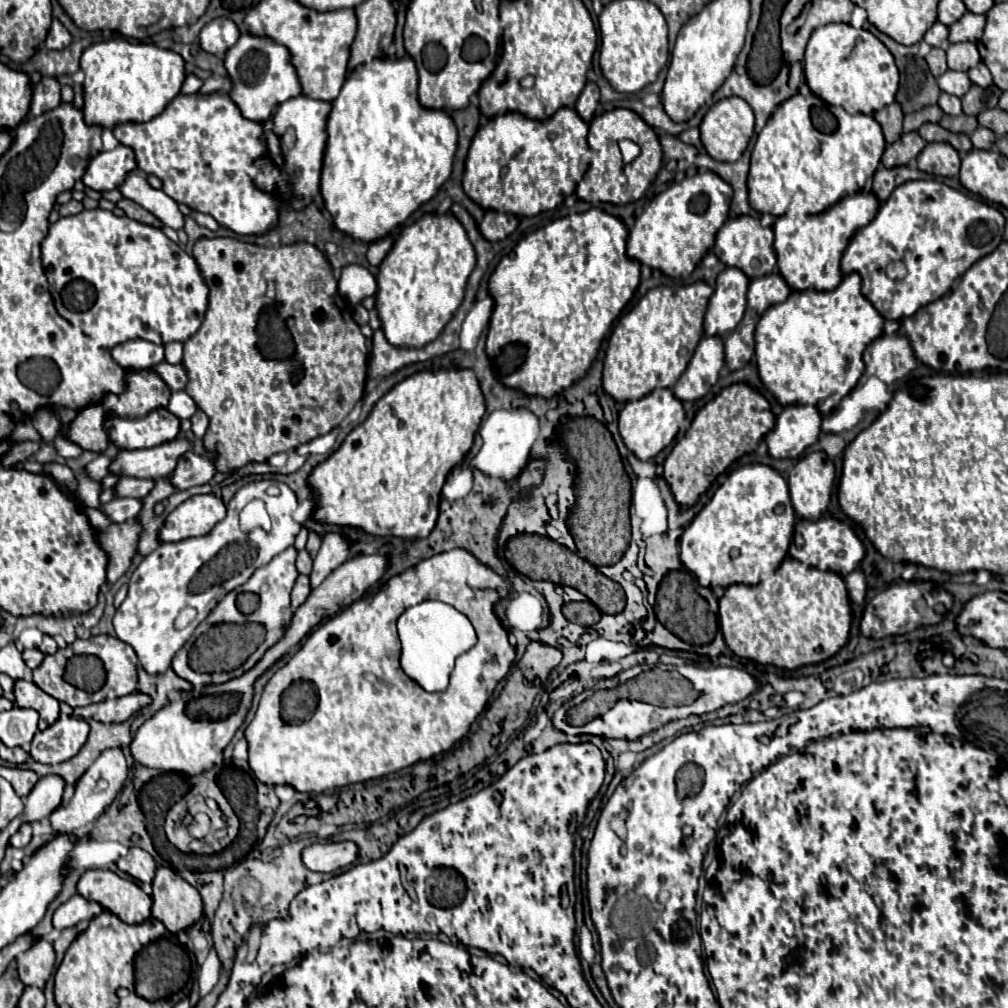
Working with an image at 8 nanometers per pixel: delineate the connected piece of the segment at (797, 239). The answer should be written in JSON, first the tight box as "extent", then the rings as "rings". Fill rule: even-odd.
{"extent":[773,192,879,290],"rings":[[[859,192],[855,196],[839,200],[829,210],[815,216],[779,216],[773,224],[773,250],[777,256],[779,274],[783,280],[787,280],[791,290],[835,290],[843,278],[839,268],[843,250],[847,248],[853,234],[875,218],[877,208],[879,200],[873,194]]]}

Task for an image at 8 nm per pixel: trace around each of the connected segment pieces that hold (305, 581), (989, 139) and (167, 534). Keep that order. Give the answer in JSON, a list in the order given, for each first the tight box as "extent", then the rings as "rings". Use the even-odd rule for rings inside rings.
[{"extent":[291,574,311,608],"rings":[[[299,574],[293,590],[291,590],[291,608],[299,608],[299,604],[303,604],[303,600],[307,600],[311,592],[311,586],[309,586],[309,576],[305,574]]]},{"extent":[971,126,995,150],"rings":[[[979,126],[973,134],[971,134],[971,142],[973,142],[973,148],[979,148],[979,150],[991,150],[995,146],[995,134],[983,126]]]},{"extent":[159,494,225,542],"rings":[[[197,494],[179,504],[159,530],[161,542],[179,542],[191,536],[205,536],[225,516],[225,504],[215,494]]]}]

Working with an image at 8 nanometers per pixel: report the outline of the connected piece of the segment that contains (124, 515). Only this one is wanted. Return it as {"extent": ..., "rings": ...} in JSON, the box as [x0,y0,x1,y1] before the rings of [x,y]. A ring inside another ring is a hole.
{"extent":[99,498,141,522],"rings":[[[113,498],[107,504],[101,504],[99,508],[111,522],[127,522],[137,518],[139,510],[141,510],[141,500],[131,500],[131,498]]]}

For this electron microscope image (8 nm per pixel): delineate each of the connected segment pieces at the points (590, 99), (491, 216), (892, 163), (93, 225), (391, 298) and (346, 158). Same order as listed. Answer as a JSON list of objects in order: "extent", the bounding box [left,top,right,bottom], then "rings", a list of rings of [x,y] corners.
[{"extent":[575,82,599,122],"rings":[[[589,82],[589,84],[583,88],[583,92],[581,92],[581,96],[579,96],[577,104],[575,104],[575,112],[577,112],[585,122],[591,122],[591,118],[595,116],[597,104],[599,104],[599,88],[597,88],[597,84]]]},{"extent":[479,210,517,242],"rings":[[[487,210],[483,216],[483,222],[479,224],[481,234],[491,242],[505,240],[515,228],[517,228],[517,218],[497,210]]]},{"extent":[883,132,925,168],"rings":[[[909,132],[909,134],[901,134],[901,138],[895,144],[889,144],[883,152],[883,166],[885,168],[895,168],[895,166],[905,166],[909,164],[913,158],[917,158],[917,154],[925,148],[925,140],[917,134],[917,132]]]},{"extent":[41,208,209,348],"rings":[[[95,208],[59,218],[49,226],[49,234],[41,242],[41,254],[57,312],[67,318],[79,318],[81,330],[103,348],[113,348],[135,338],[153,344],[185,342],[199,330],[207,312],[209,288],[195,258],[181,250],[159,228],[141,224],[127,216],[115,216],[109,210]]]},{"extent":[377,214,475,348],"rings":[[[425,214],[419,218],[419,222],[413,222],[411,226],[405,226],[399,240],[387,254],[387,258],[379,266],[379,276],[377,276],[377,312],[381,320],[383,334],[389,344],[395,348],[423,348],[429,342],[433,342],[445,324],[453,318],[455,310],[459,308],[463,294],[465,294],[465,284],[469,274],[475,268],[475,250],[465,234],[465,228],[459,224],[459,220],[451,214],[443,216],[433,216]]]},{"extent":[321,56,457,242],"rings":[[[407,56],[403,60],[373,60],[371,64],[363,64],[359,68],[355,68],[353,72],[349,72],[343,88],[341,88],[341,94],[333,100],[331,104],[331,114],[329,114],[329,122],[327,122],[327,150],[325,150],[325,158],[323,158],[323,172],[321,172],[321,198],[323,198],[323,204],[327,208],[327,212],[331,214],[333,218],[333,224],[337,230],[341,230],[343,234],[351,236],[351,238],[357,238],[361,242],[375,242],[375,240],[381,240],[385,236],[389,236],[395,228],[399,228],[421,204],[429,202],[437,190],[441,188],[441,184],[449,178],[451,174],[451,164],[453,164],[453,156],[455,156],[455,150],[457,150],[457,128],[453,124],[453,120],[449,118],[447,112],[443,110],[429,110],[429,108],[423,108],[419,104],[419,98],[417,98],[417,68],[415,68],[415,62]]]}]

